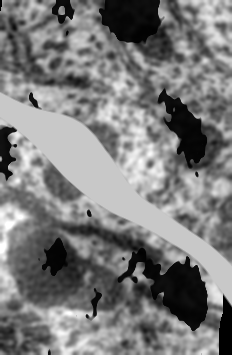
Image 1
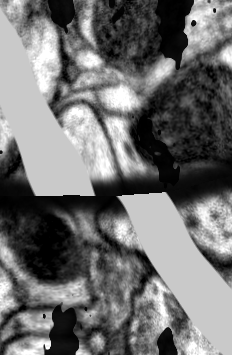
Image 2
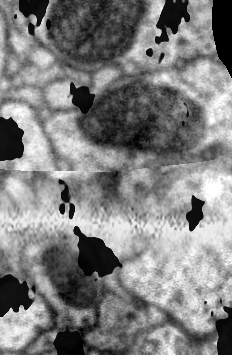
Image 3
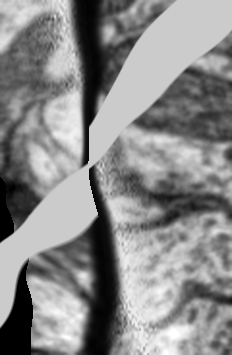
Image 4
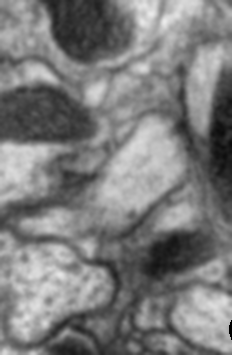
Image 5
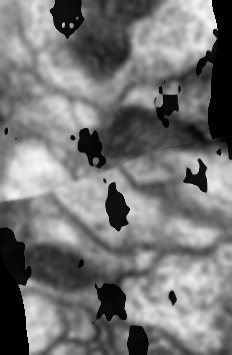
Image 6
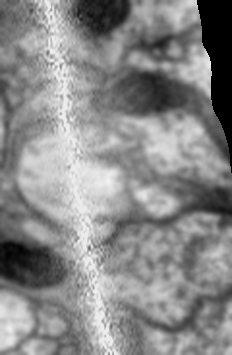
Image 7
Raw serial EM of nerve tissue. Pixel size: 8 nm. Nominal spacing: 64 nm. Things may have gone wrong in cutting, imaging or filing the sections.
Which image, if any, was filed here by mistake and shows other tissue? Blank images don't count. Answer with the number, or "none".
1

